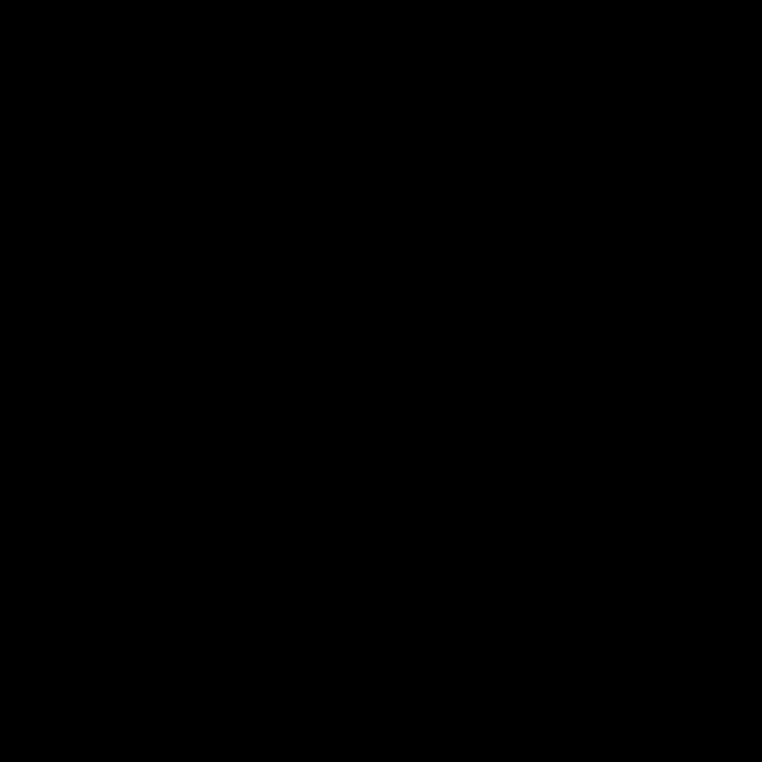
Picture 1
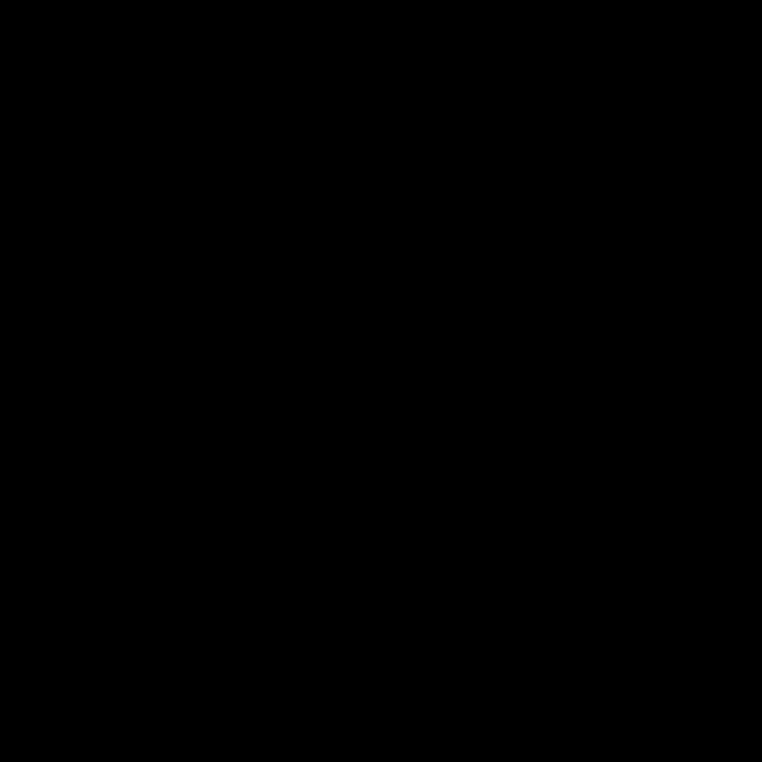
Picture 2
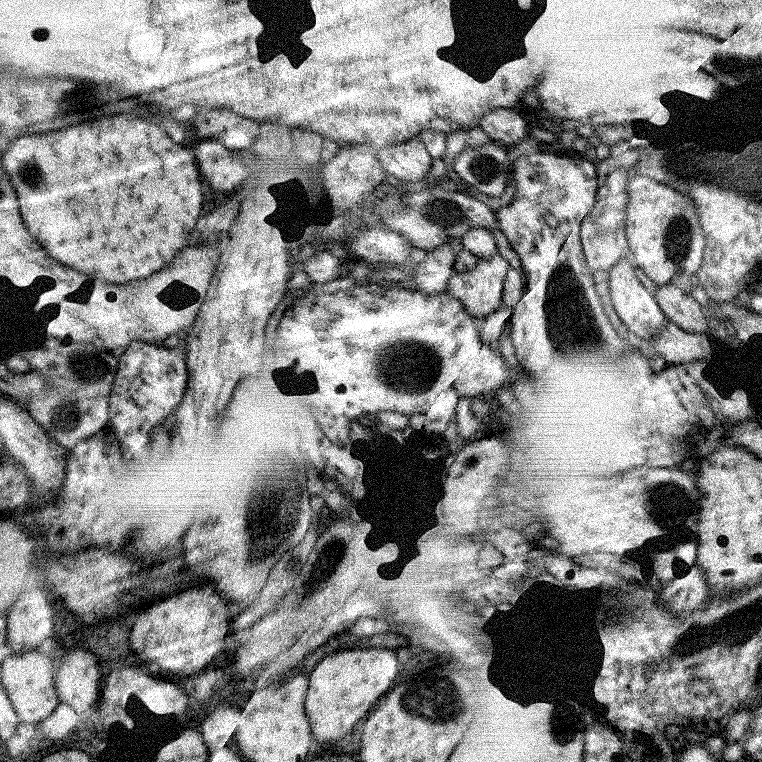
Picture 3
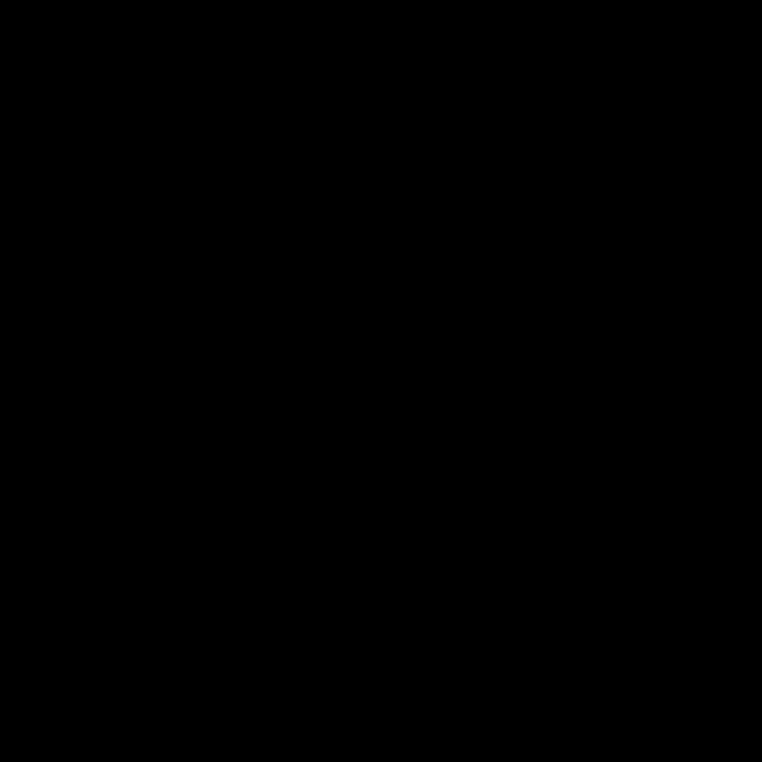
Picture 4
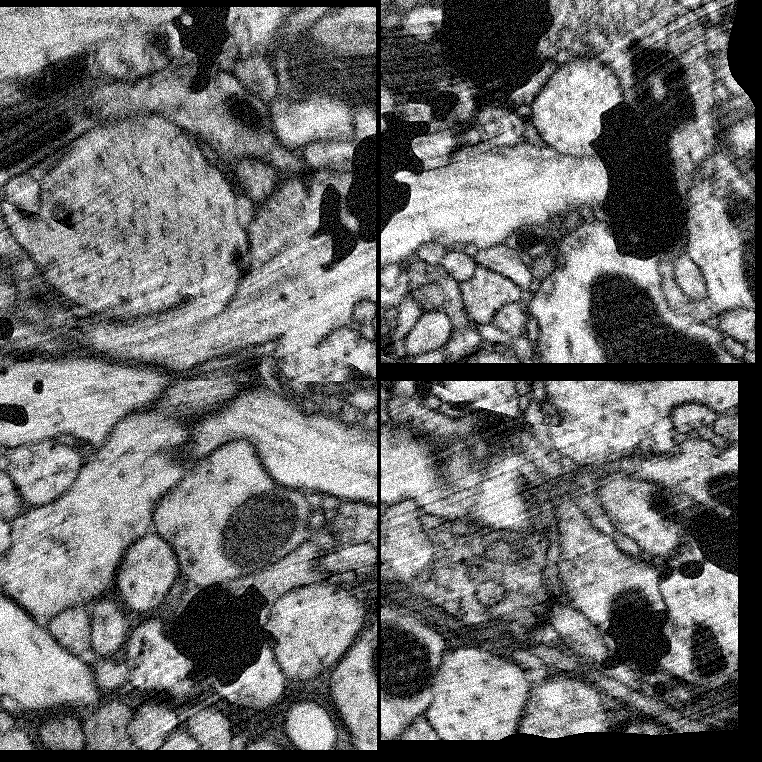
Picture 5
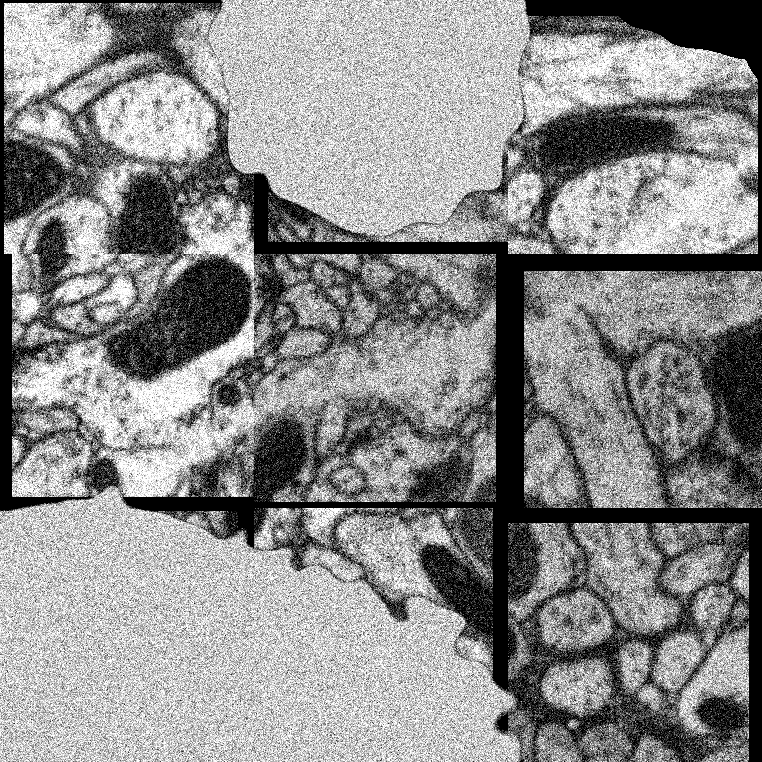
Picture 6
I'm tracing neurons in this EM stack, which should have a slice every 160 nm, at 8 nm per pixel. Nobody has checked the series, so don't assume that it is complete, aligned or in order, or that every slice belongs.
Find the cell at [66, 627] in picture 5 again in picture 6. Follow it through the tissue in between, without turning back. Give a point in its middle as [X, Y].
[674, 660]

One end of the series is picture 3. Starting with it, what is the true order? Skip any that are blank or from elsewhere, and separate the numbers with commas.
3, 6, 5

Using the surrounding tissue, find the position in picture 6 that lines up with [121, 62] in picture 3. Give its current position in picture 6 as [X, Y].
[649, 102]

